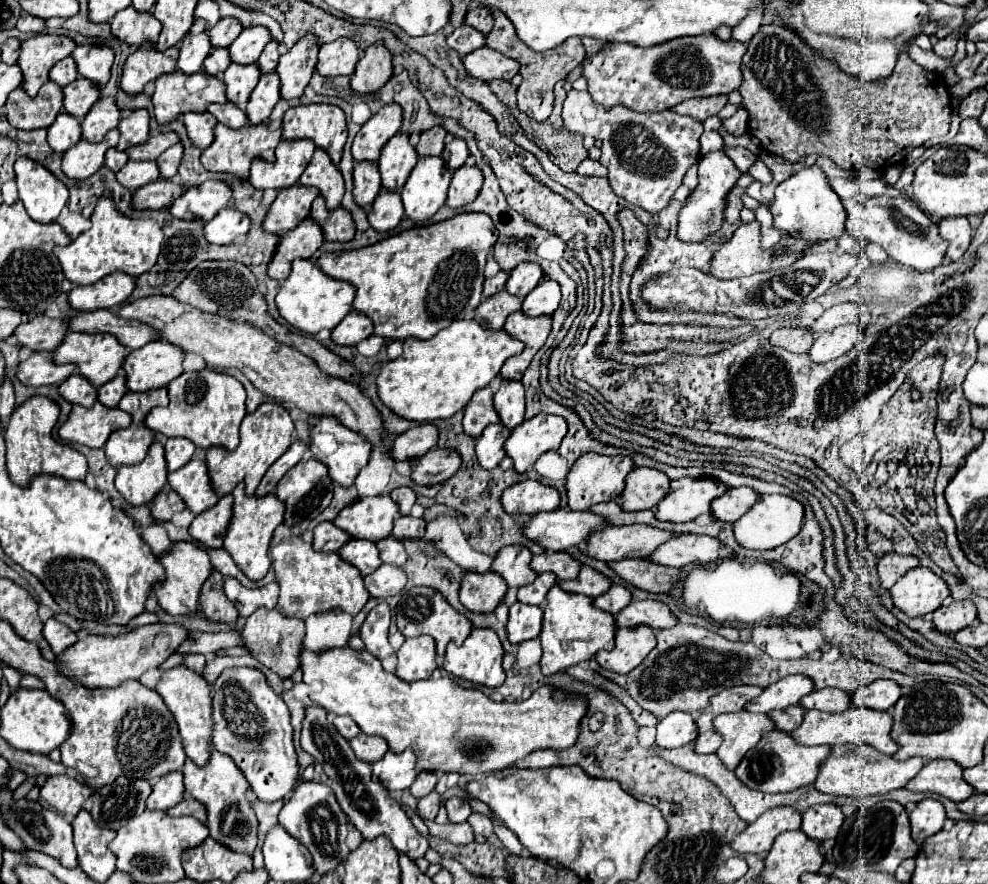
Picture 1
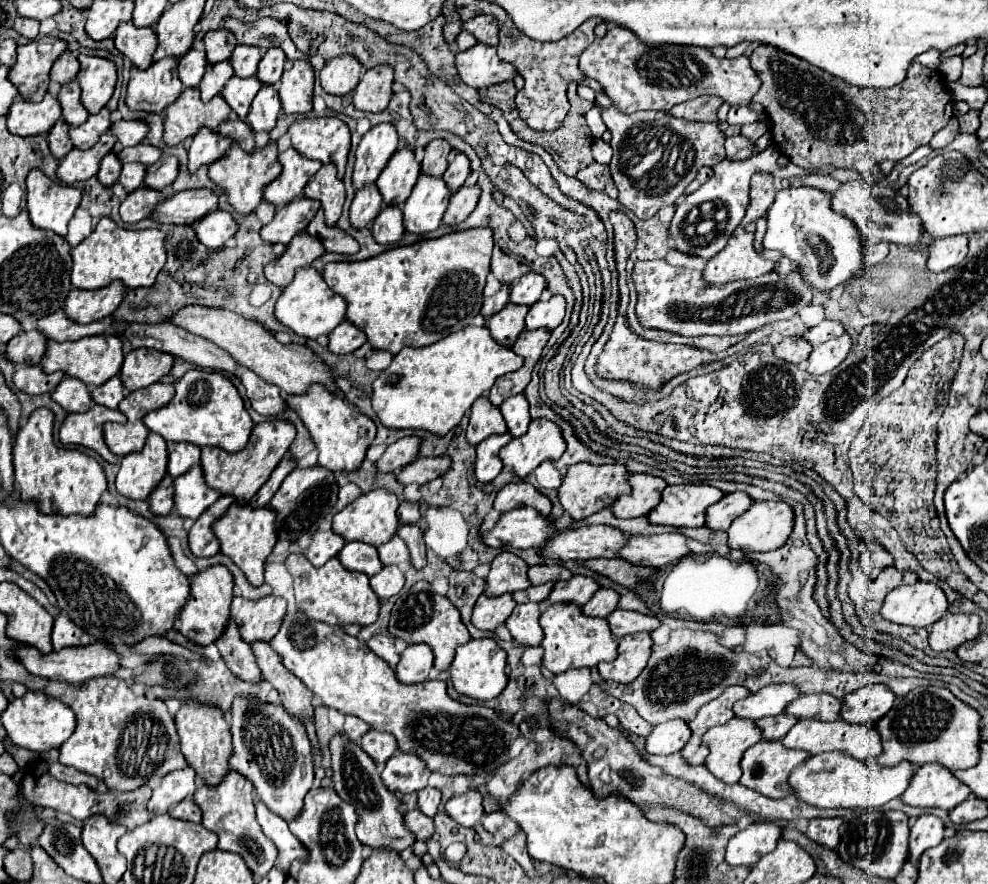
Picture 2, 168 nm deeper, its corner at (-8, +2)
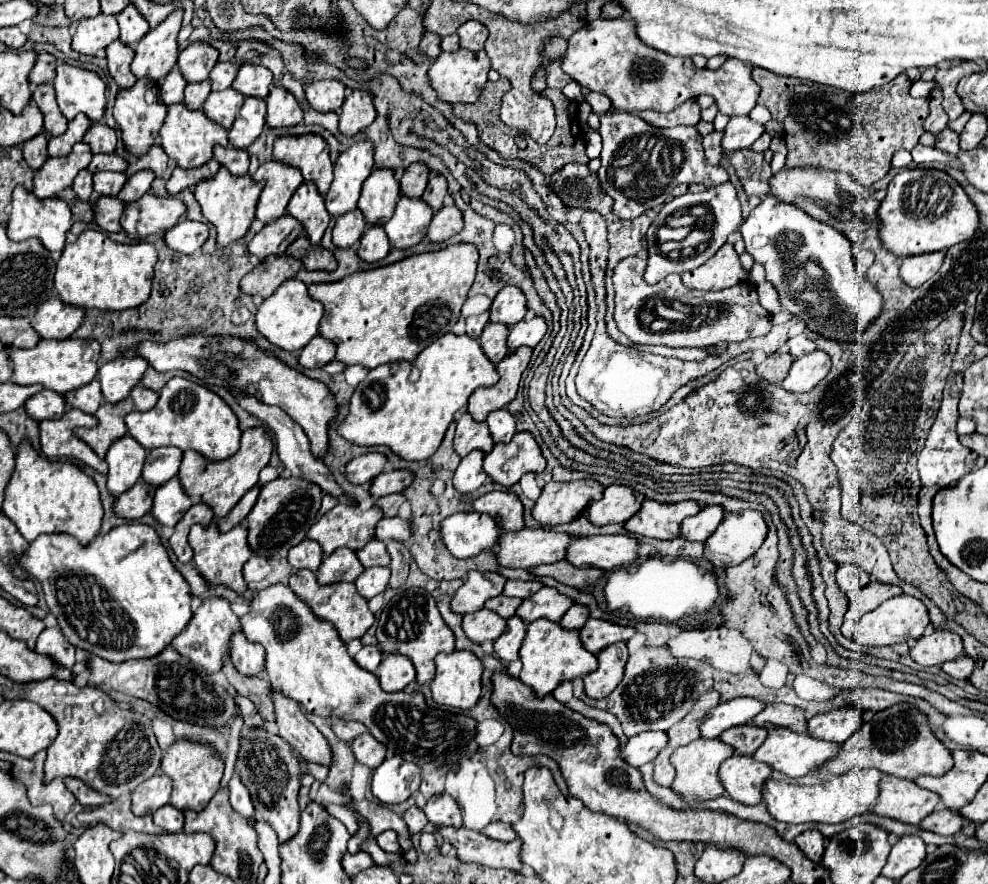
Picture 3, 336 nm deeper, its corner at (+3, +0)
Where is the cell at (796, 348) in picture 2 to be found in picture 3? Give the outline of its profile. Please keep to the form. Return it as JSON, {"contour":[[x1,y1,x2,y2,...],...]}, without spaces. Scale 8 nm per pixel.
{"contour":[[776,351,772,353,762,365,756,367,756,373,760,375,760,379,772,383,772,385,780,385,792,365,792,357,788,355,788,351]]}

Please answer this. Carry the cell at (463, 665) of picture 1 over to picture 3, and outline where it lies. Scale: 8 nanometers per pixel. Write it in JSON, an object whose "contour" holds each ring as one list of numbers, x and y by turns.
{"contour":[[454,651,450,655,440,653,436,657,436,677,430,683,432,699,438,705,448,705,448,707,468,711,480,699,480,687,482,687,480,679,482,679,482,663,478,661,478,657,474,653,470,653,470,651]]}

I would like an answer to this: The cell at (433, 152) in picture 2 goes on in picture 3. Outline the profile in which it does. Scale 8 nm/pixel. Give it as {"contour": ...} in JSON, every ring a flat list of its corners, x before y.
{"contour":[[414,163,408,167,408,171,404,171,402,179,400,179,400,195,410,197,410,199,418,199,422,197,426,183,428,183,428,167,422,163]]}

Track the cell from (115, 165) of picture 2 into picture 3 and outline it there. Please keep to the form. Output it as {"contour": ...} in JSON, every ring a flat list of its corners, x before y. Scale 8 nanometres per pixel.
{"contour":[[82,169,82,171,76,175,76,179,74,179,74,183,72,183,72,189,76,191,78,199,88,201,90,193,92,193,92,173,86,171,86,169]]}

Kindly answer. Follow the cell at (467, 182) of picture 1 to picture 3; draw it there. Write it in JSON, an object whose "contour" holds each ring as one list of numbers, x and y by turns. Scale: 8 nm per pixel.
{"contour":[[446,201,446,205,438,213,434,213,434,219,428,227,426,237,430,239,430,243,442,243,458,235,462,227,464,227,464,219,462,219,460,209,452,201]]}

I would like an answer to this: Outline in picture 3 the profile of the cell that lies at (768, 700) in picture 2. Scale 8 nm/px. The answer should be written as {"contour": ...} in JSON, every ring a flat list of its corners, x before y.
{"contour":[[738,697,732,701,724,701,716,705,712,711,708,711,708,715,702,719,700,737,714,739,730,727,746,725,762,709,764,709,764,703,754,697]]}

